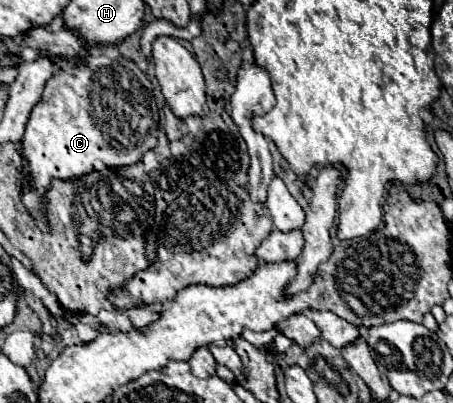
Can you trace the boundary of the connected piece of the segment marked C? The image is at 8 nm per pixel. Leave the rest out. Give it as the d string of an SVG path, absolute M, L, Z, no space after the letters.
M91 53L79 61L79 65L67 61L63 67L47 81L41 101L33 107L31 117L27 121L27 129L21 141L23 155L23 175L27 183L21 189L23 205L29 209L35 225L41 231L47 231L47 205L45 195L51 181L77 181L85 173L101 171L101 169L119 169L141 161L143 153L157 147L157 127L159 113L153 99L153 85L147 75L129 59L121 55L105 55Z

